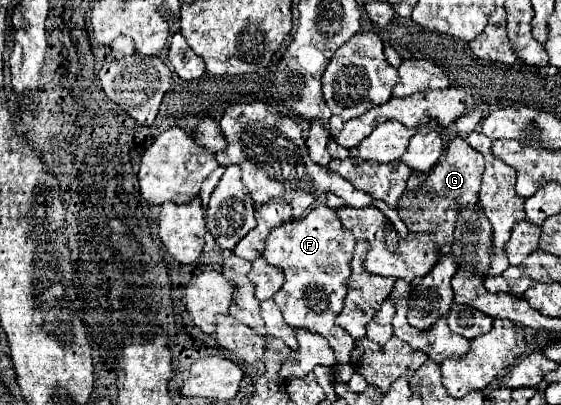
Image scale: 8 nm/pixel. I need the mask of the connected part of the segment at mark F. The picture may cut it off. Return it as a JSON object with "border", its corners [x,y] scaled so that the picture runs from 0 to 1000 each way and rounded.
{"border":[[[561,509],[547,533],[490,563],[483,583],[476,583],[469,622],[469,637],[480,652],[508,672],[508,701],[487,731],[504,770],[508,795],[519,810],[547,810],[572,825],[590,849],[601,894],[622,894],[626,859],[633,854],[633,840],[622,830],[622,820],[597,795],[619,726],[629,612],[633,593],[626,573],[608,563],[597,523],[586,509]]]}

